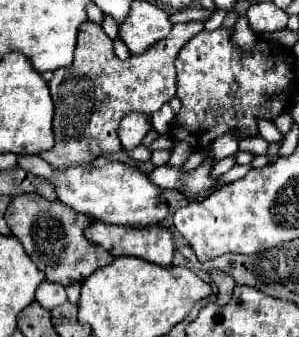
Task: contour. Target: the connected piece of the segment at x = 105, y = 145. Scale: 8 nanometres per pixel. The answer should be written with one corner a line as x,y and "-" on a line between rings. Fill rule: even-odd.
86,20
78,32
74,62
68,68
58,68
54,72
52,80
48,82
50,96
54,100
54,138
56,138
56,144
52,150
46,150
44,154
40,154
40,158
44,158
48,164
52,164
56,168
68,168
68,166
86,166
88,162
94,162
98,156
120,152
122,144
120,144
118,132
116,132
120,120
128,112
134,112
134,110
140,110
150,116
152,112
162,108
162,104
166,104
170,98
174,98
174,94
176,94
174,58
180,52
180,48
184,46
184,42
202,30
204,30
204,22
198,22
198,20
174,24
168,38
156,42
156,46
150,46
144,54
132,56
128,60
118,60
112,50
112,40
104,34
104,30
96,22

